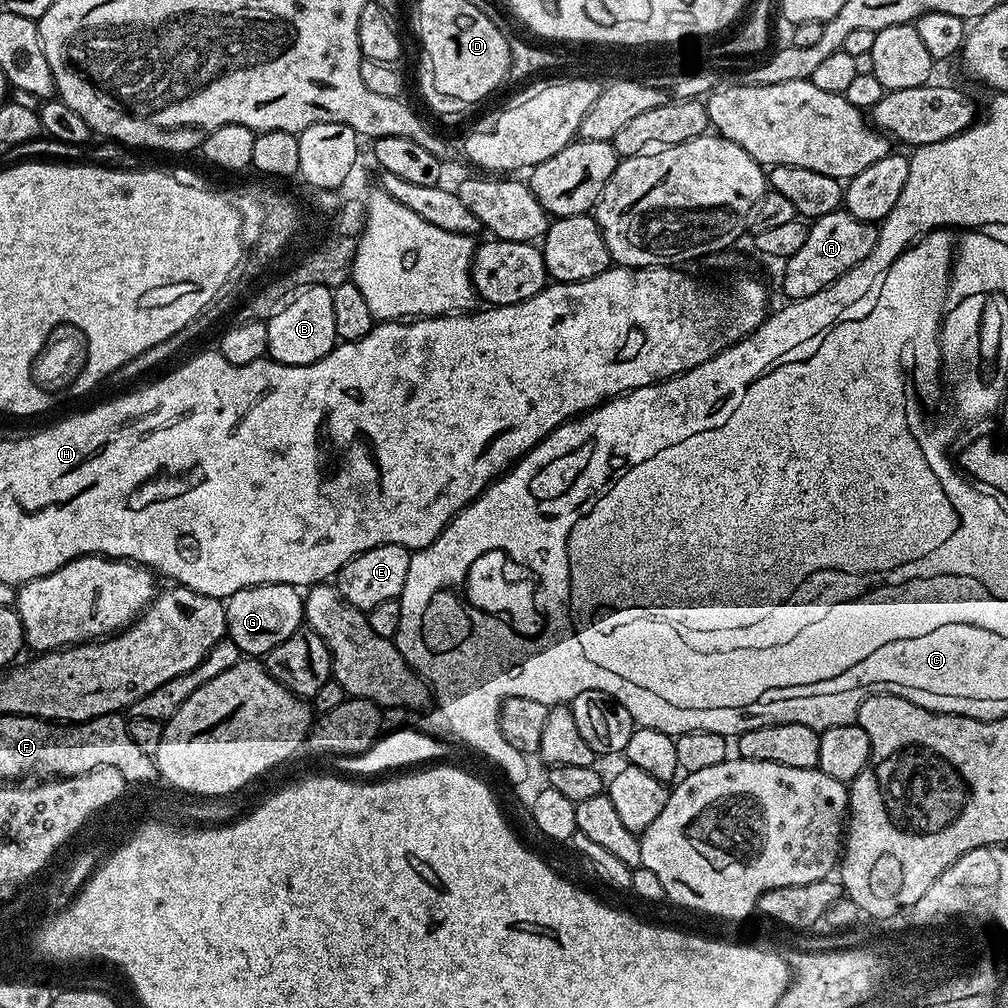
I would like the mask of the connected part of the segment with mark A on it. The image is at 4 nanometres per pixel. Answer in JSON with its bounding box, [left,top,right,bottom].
[782,210,877,301]

